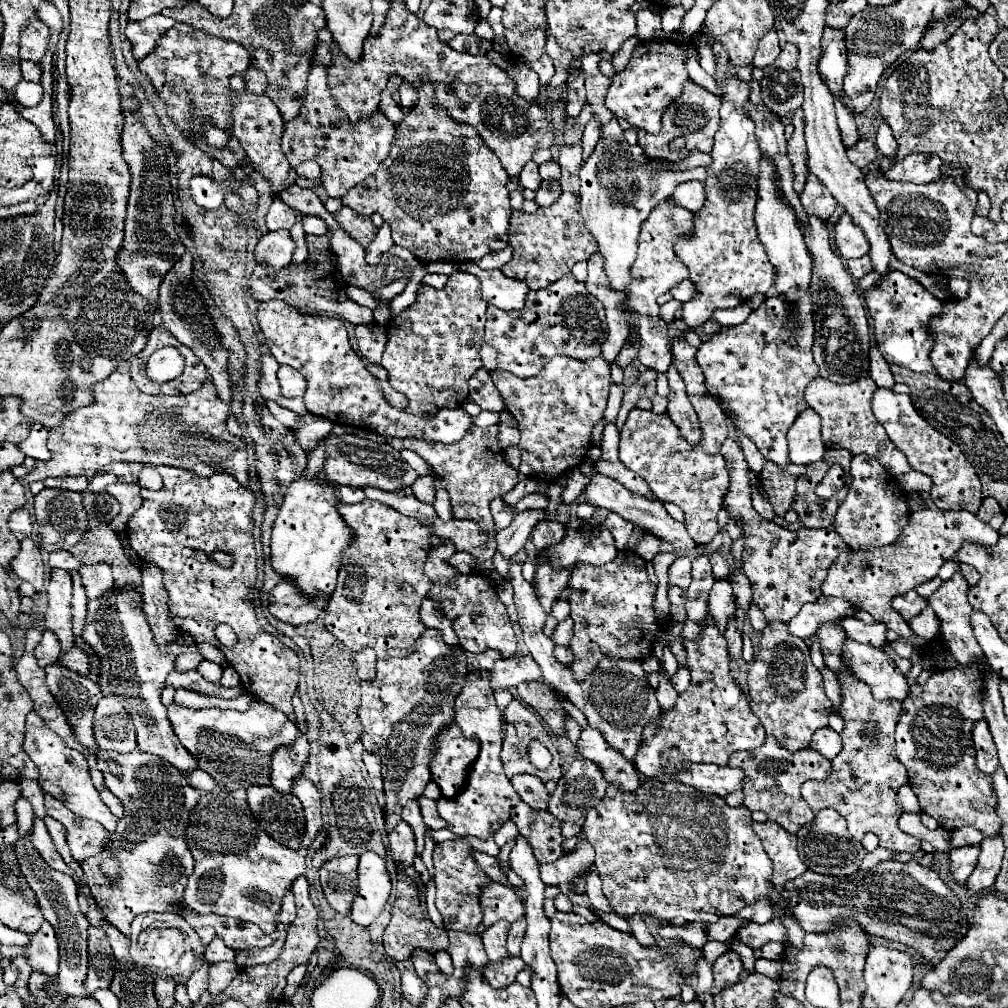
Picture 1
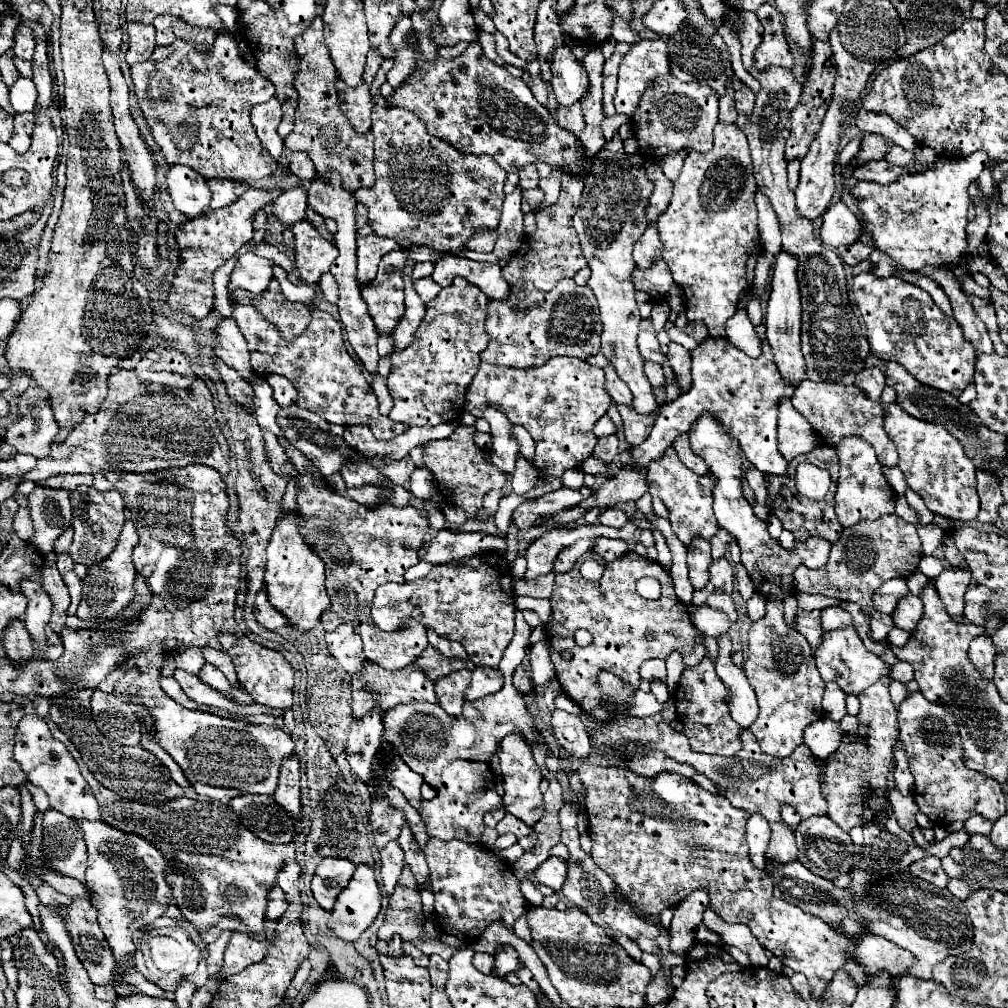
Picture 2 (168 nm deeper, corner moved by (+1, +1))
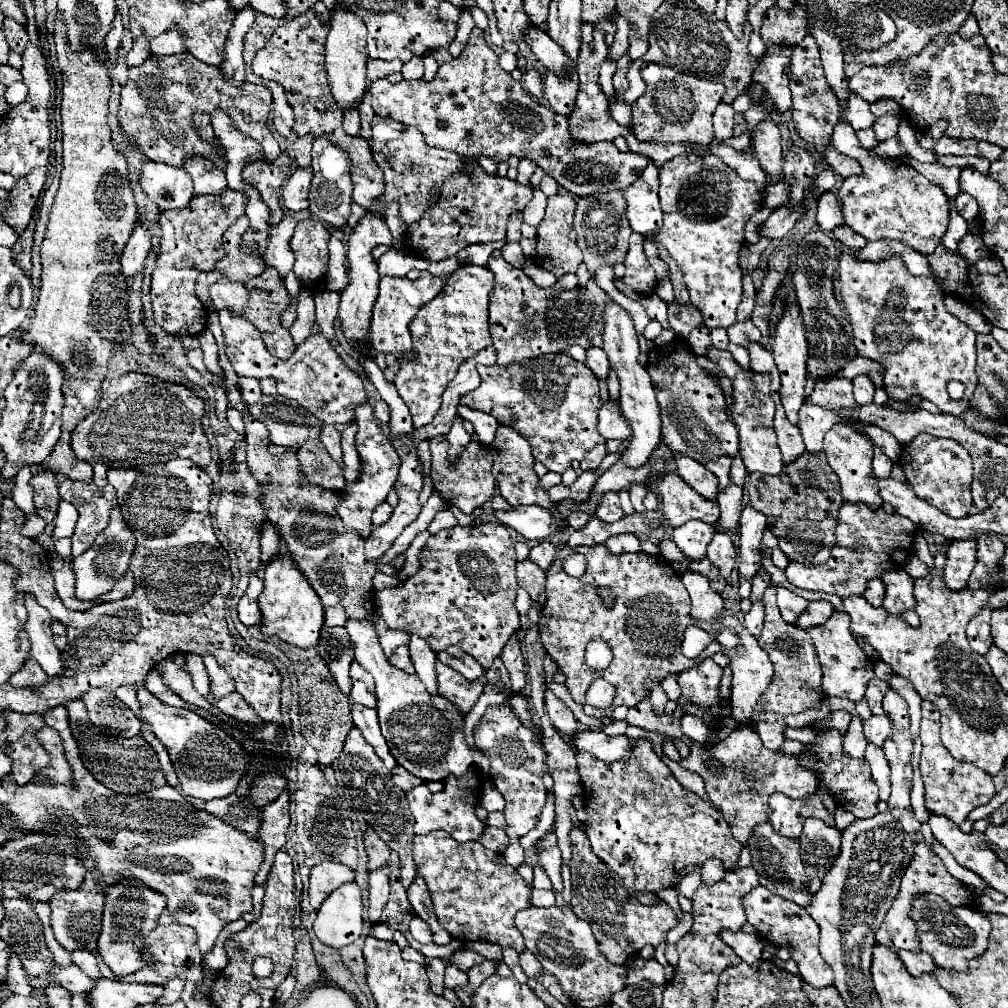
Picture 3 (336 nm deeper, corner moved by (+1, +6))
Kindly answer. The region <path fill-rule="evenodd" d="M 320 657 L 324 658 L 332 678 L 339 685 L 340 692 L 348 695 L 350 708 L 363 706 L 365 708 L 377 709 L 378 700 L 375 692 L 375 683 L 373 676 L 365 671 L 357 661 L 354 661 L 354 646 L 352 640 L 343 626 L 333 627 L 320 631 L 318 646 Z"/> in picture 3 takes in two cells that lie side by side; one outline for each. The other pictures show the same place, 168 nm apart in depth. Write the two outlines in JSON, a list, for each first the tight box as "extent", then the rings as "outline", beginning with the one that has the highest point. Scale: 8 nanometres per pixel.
[{"extent":[318,626,354,696],"outline":[[[343,626],[320,631],[318,646],[320,657],[324,658],[332,678],[339,685],[340,692],[349,696],[351,691],[350,667],[354,661],[354,646]]]},{"extent":[348,661,378,710],"outline":[[[352,661],[350,674],[352,681],[351,691],[348,696],[350,708],[363,706],[376,710],[378,700],[376,697],[373,676],[365,671],[357,661]]]}]

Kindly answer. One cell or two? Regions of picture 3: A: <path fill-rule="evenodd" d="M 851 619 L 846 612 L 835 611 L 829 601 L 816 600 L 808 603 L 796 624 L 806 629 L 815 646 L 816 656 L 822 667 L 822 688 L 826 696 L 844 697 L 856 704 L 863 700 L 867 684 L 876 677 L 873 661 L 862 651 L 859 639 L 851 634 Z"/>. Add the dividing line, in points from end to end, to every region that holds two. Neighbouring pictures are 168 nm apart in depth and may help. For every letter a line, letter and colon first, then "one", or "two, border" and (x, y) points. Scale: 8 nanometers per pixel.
A: two, border (834, 610), (821, 624), (816, 624), (806, 629)

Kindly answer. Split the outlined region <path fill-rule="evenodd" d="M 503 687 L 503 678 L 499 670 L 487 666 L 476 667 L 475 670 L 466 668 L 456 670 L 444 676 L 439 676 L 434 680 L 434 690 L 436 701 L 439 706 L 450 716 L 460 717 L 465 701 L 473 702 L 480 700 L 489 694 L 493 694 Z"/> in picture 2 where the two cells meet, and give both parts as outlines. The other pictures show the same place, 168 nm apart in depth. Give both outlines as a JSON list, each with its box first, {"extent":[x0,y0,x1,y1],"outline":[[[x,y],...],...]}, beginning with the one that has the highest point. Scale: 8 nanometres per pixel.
[{"extent":[464,666,503,701],"outline":[[[487,666],[476,667],[471,671],[471,681],[464,690],[464,699],[477,701],[499,691],[500,687],[503,687],[503,678],[499,670]]]},{"extent":[434,668,471,717],"outline":[[[466,668],[456,670],[434,680],[436,701],[450,716],[460,717],[464,699],[464,690],[471,681],[471,671]]]}]

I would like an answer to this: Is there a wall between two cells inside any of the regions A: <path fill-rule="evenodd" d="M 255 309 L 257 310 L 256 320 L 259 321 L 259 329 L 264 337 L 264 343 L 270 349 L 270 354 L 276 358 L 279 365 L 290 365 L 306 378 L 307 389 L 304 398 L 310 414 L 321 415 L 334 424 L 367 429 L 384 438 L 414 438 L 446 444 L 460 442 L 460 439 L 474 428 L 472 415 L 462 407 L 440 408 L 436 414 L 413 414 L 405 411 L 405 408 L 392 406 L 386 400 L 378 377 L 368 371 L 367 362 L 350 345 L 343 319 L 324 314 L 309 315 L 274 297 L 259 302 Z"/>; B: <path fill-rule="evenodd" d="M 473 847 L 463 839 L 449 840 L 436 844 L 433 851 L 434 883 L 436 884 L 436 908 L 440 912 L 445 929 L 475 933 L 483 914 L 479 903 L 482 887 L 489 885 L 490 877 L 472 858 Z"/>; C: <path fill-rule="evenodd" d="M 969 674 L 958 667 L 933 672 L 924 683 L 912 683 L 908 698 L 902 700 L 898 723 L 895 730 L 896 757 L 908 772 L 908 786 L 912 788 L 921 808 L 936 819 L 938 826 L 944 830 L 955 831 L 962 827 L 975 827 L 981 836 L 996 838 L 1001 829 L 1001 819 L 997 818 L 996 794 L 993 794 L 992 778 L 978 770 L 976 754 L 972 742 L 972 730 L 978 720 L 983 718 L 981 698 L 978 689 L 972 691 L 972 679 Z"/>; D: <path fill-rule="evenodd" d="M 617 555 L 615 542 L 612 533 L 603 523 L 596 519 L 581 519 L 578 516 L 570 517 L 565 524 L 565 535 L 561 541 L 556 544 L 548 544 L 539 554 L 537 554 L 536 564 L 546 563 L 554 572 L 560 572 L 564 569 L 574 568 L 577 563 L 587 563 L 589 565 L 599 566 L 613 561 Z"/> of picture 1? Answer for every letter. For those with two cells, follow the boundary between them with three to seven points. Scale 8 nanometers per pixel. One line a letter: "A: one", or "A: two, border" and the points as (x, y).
A: one
B: one
C: one
D: one

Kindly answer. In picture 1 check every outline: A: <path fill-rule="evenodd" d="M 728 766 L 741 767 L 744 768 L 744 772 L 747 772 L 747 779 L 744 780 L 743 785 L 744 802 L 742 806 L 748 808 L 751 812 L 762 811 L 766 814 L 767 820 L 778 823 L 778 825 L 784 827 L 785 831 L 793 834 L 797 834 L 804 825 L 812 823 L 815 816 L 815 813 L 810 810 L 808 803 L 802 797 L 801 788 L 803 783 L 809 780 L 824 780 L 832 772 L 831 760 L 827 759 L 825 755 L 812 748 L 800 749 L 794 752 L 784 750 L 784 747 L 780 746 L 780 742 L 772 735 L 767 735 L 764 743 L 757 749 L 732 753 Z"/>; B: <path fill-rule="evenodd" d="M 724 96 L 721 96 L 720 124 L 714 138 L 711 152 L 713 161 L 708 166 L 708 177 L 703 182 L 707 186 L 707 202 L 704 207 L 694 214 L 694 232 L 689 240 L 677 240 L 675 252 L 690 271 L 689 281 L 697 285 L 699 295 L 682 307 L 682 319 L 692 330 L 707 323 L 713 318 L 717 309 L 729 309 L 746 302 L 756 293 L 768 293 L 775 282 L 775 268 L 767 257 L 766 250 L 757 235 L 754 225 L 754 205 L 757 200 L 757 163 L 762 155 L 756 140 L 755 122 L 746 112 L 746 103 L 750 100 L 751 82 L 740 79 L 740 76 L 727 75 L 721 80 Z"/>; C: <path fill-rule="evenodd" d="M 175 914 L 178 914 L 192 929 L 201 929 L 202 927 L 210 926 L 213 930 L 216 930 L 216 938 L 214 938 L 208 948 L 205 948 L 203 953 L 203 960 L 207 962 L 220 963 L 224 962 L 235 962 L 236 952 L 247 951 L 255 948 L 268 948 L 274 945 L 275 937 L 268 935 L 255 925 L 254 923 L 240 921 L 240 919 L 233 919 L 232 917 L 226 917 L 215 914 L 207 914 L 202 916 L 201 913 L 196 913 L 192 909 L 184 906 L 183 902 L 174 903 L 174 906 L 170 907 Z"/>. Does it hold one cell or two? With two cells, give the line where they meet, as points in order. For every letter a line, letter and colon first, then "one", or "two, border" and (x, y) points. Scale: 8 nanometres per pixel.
A: one
B: one
C: two, border (216, 936), (226, 945), (235, 952)

